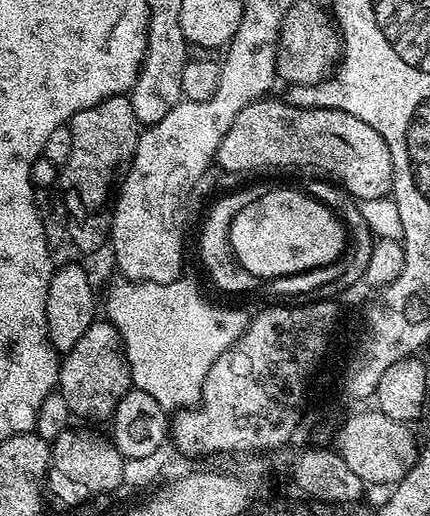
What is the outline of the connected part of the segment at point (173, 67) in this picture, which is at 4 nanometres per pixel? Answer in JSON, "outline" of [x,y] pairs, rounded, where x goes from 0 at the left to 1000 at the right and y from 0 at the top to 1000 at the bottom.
{"outline":[[[381,48],[372,60],[344,64],[335,118],[302,174],[302,202],[328,244],[342,246],[367,238],[367,231],[386,231],[386,223],[395,223],[395,215],[430,194],[423,138],[433,138],[433,122],[442,114],[437,101],[442,89],[433,68],[423,68],[423,48]]]}

